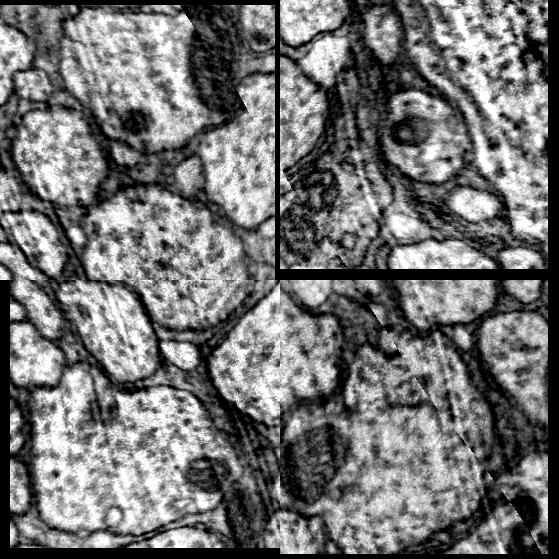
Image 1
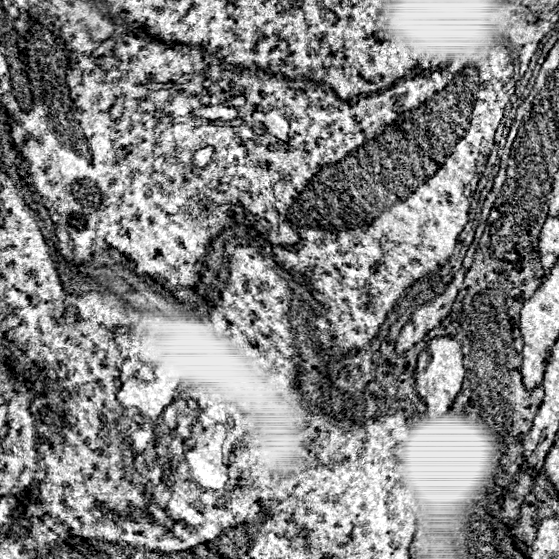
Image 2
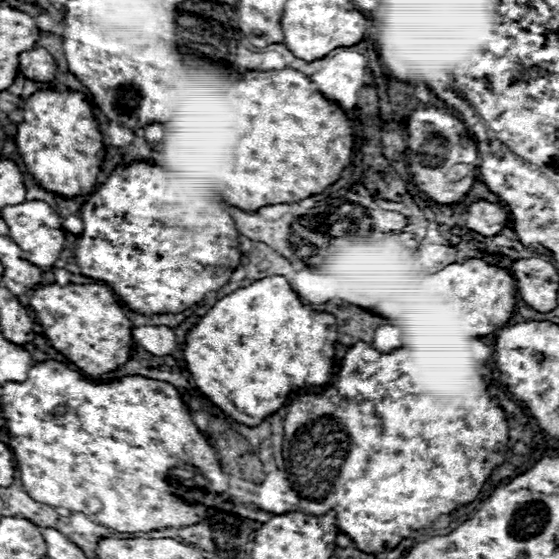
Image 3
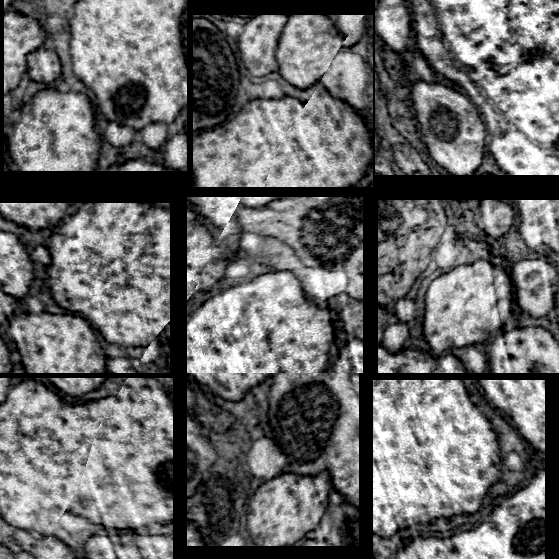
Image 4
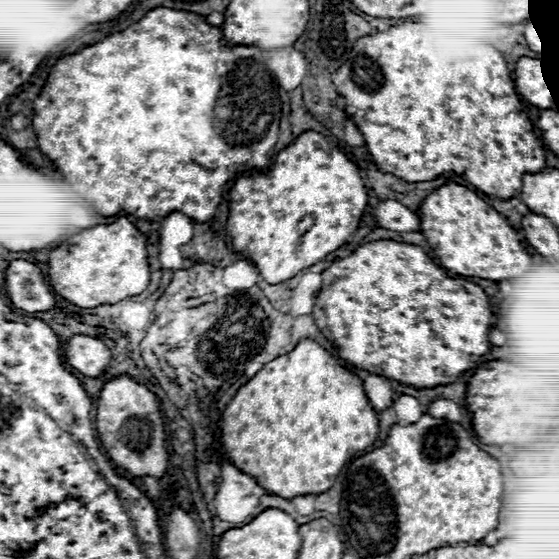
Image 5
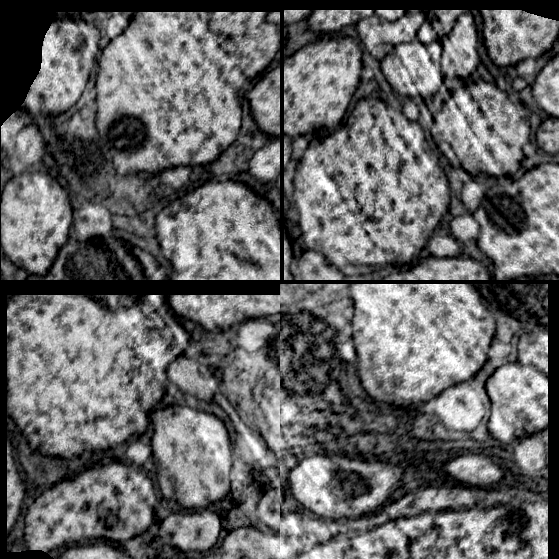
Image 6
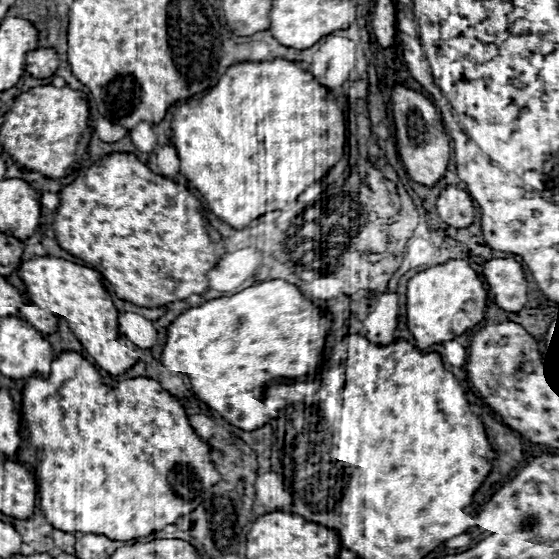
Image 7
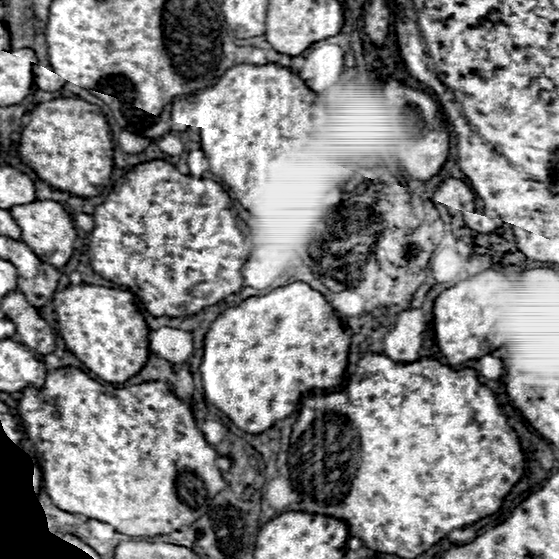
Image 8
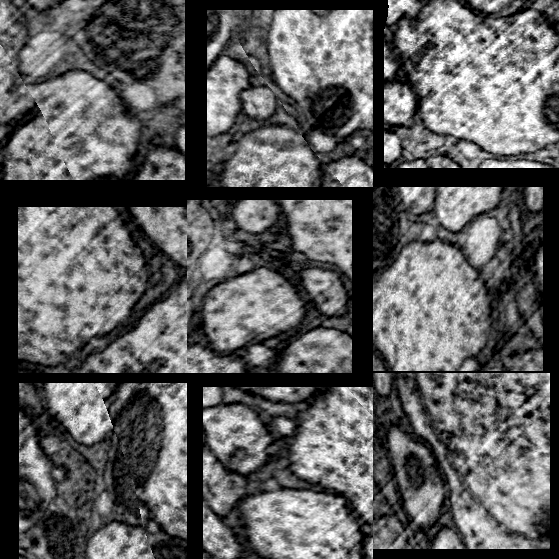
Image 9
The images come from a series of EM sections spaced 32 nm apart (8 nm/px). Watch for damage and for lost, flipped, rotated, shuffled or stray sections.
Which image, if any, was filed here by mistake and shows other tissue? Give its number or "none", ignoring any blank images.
2

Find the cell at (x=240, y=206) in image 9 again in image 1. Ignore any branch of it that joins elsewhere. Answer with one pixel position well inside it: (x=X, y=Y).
(x=475, y=206)

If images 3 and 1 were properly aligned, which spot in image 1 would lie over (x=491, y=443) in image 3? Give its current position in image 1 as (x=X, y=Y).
(x=475, y=436)

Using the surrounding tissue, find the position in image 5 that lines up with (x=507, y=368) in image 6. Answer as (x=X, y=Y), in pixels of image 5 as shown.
(x=290, y=520)

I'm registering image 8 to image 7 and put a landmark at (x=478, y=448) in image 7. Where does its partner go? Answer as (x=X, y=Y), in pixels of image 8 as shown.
(x=510, y=457)

